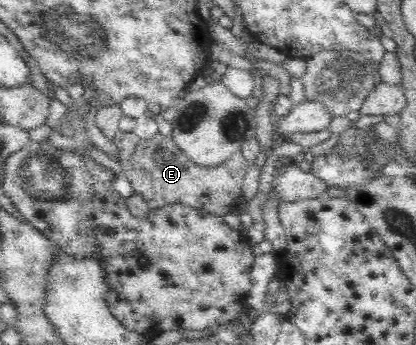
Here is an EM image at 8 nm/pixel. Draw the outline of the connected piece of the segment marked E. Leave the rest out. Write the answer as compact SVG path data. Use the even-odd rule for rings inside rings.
M160 132L151 140L141 139L136 153L121 163L131 186L136 193L141 193L147 199L151 209L168 204L182 204L203 208L217 216L230 213L236 199L242 197L242 184L248 165L249 162L241 152L234 153L228 161L214 167L199 165L176 146L172 135L165 136Z

